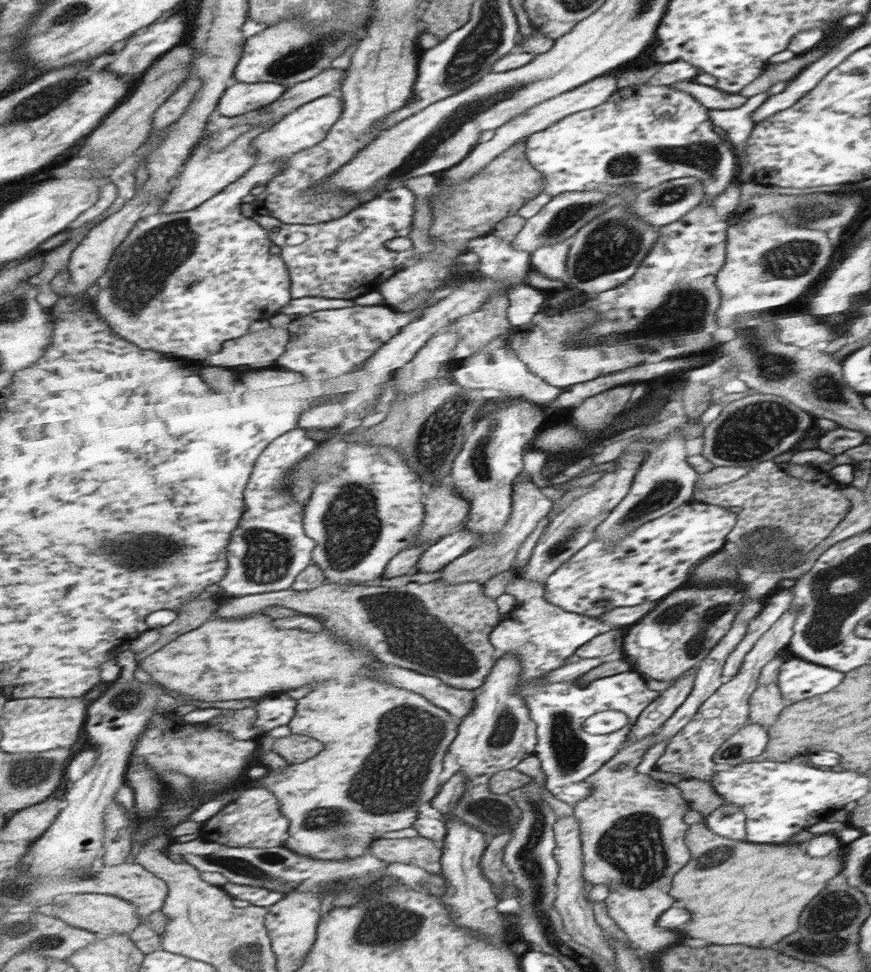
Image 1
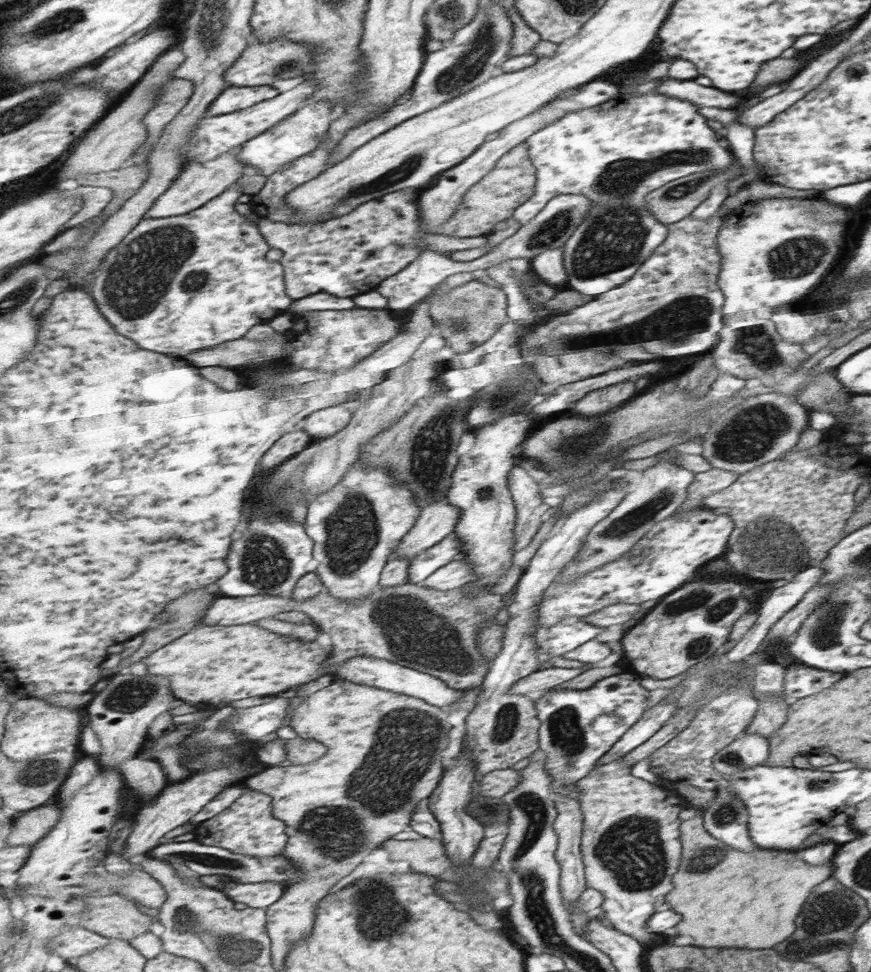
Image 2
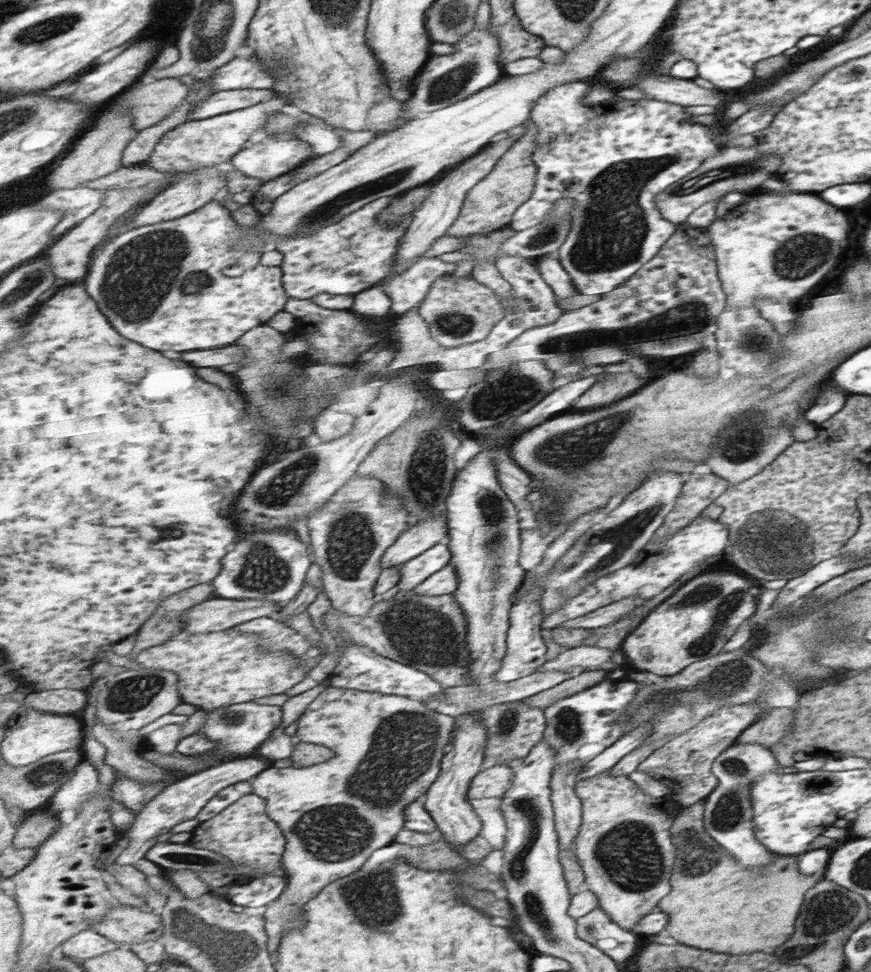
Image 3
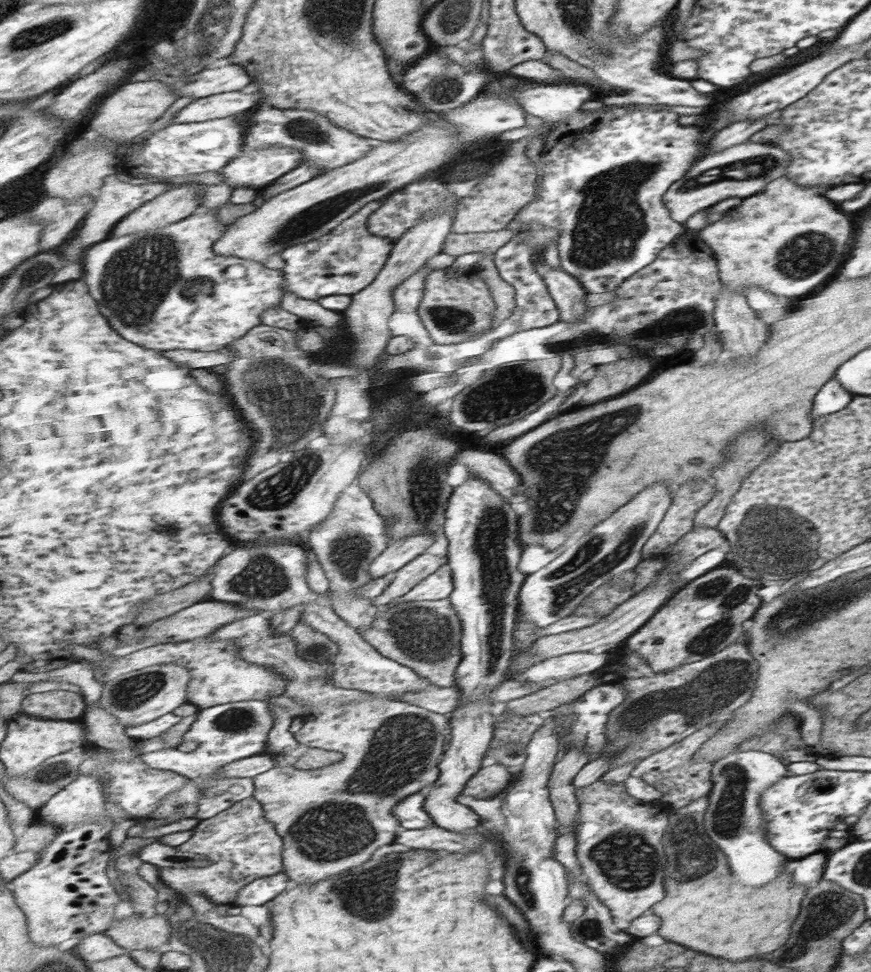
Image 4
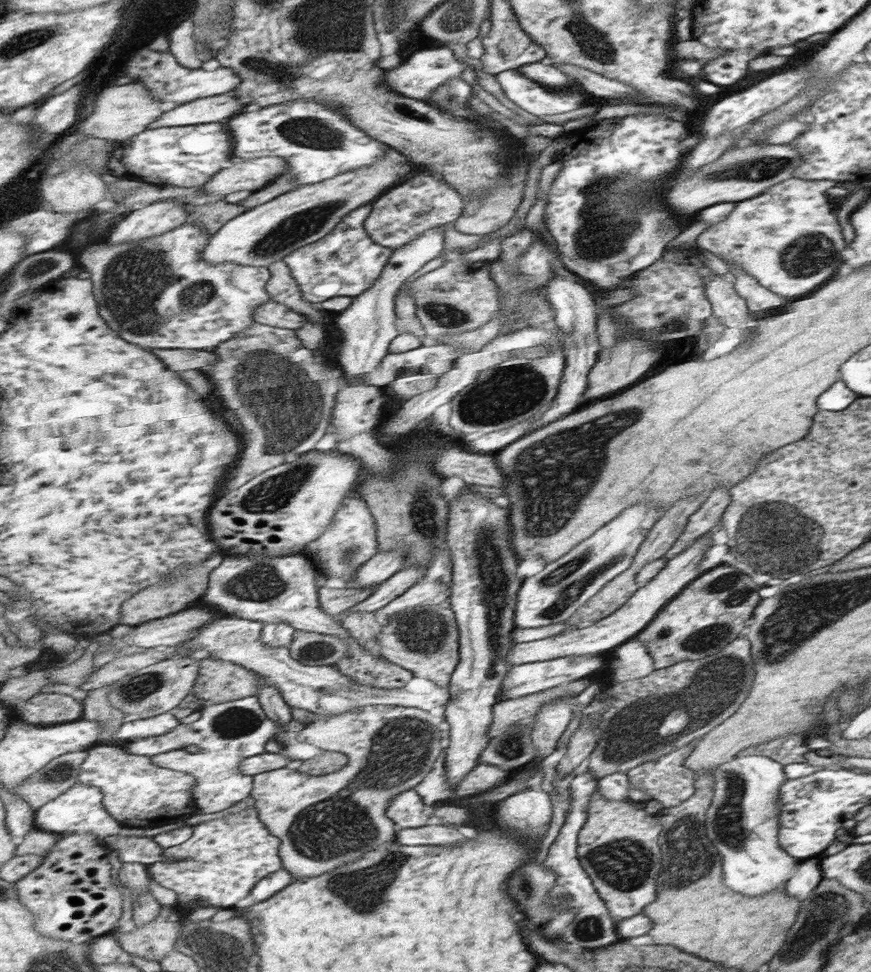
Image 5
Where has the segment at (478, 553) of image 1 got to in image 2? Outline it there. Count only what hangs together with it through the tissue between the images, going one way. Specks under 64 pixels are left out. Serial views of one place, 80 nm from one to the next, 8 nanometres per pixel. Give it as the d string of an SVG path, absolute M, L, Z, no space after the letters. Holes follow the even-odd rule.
M517 465L509 475L509 490L516 502L518 519L516 520L516 550L520 551L531 544L539 532L544 518L553 507L543 502L539 490L541 485L535 482L527 470ZM456 559L426 578L421 585L435 590L455 590L478 579L478 574L469 560Z

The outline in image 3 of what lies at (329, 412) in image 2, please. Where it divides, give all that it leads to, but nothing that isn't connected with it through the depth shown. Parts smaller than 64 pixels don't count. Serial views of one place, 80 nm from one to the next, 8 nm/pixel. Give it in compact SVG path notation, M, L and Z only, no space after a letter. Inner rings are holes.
M323 410L315 418L313 429L315 429L315 434L320 438L321 442L325 443L345 438L347 434L351 434L355 430L355 424L357 424L355 416L351 416L347 412Z

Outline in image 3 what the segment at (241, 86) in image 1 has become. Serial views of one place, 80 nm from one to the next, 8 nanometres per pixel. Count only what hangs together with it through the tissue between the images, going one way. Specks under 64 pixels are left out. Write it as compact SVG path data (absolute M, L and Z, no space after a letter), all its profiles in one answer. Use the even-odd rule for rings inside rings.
M239 89L215 92L207 100L196 104L190 120L205 120L217 115L248 109L260 102L275 97L275 89Z

